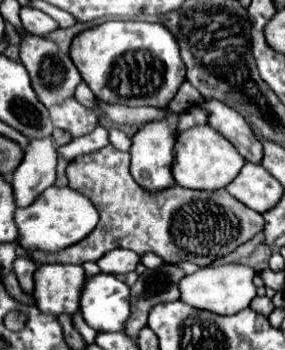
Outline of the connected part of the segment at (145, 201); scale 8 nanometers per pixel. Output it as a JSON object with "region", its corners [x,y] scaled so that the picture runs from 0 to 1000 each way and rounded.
{"region":[[[382,411],[326,440],[277,446],[242,463],[242,531],[326,577],[354,629],[298,686],[228,709],[221,720],[116,720],[109,737],[130,754],[291,754],[312,743],[340,749],[396,709],[453,709],[488,731],[544,720],[600,754],[663,743],[698,760],[733,760],[923,657],[923,617],[846,583],[832,566],[804,560],[789,537],[754,549],[698,549],[614,526],[579,549],[509,549],[467,514],[453,491],[453,457],[460,446],[446,434],[425,434]]]}

